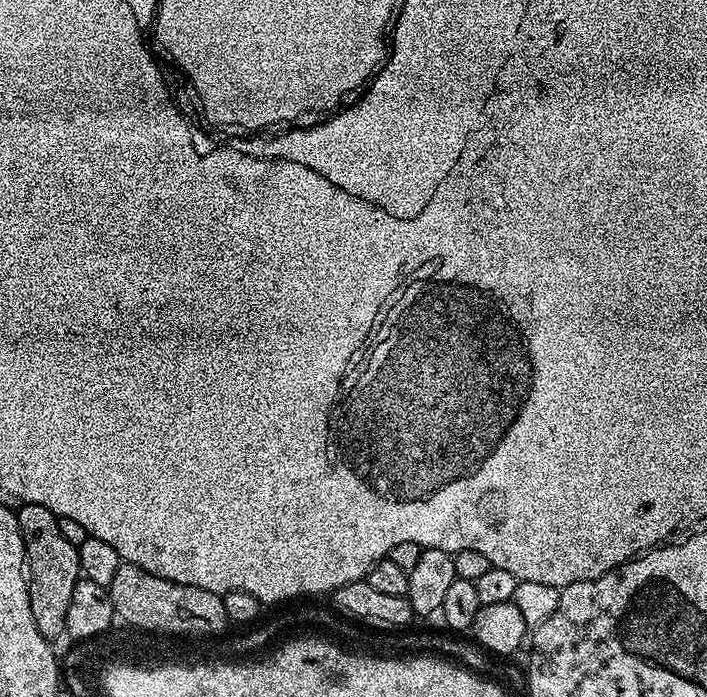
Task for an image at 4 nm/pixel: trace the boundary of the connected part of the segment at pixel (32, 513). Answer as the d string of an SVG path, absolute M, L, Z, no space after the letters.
M27 504L18 509L16 517L24 543L30 610L34 614L34 622L40 633L49 642L56 642L60 635L65 635L71 594L75 584L82 579L80 549L75 543L68 541L67 534L60 529L60 517L46 510L46 506Z

